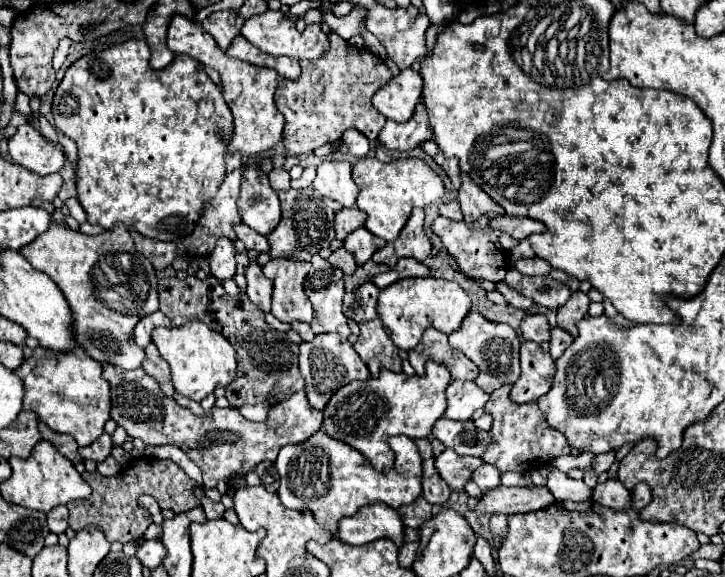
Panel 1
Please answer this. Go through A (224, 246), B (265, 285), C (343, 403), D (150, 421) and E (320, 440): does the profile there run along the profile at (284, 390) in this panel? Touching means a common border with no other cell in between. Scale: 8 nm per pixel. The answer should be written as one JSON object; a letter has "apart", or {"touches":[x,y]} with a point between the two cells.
{"A":{"touches":[215,277]},"B":{"touches":[253,303]},"C":"apart","D":{"touches":[289,397]},"E":"apart"}

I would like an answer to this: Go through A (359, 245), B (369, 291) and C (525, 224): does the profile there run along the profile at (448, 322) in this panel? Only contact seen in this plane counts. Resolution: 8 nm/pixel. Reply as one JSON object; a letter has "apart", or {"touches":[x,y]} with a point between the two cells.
{"A":"apart","B":{"touches":[375,304]},"C":"apart"}

